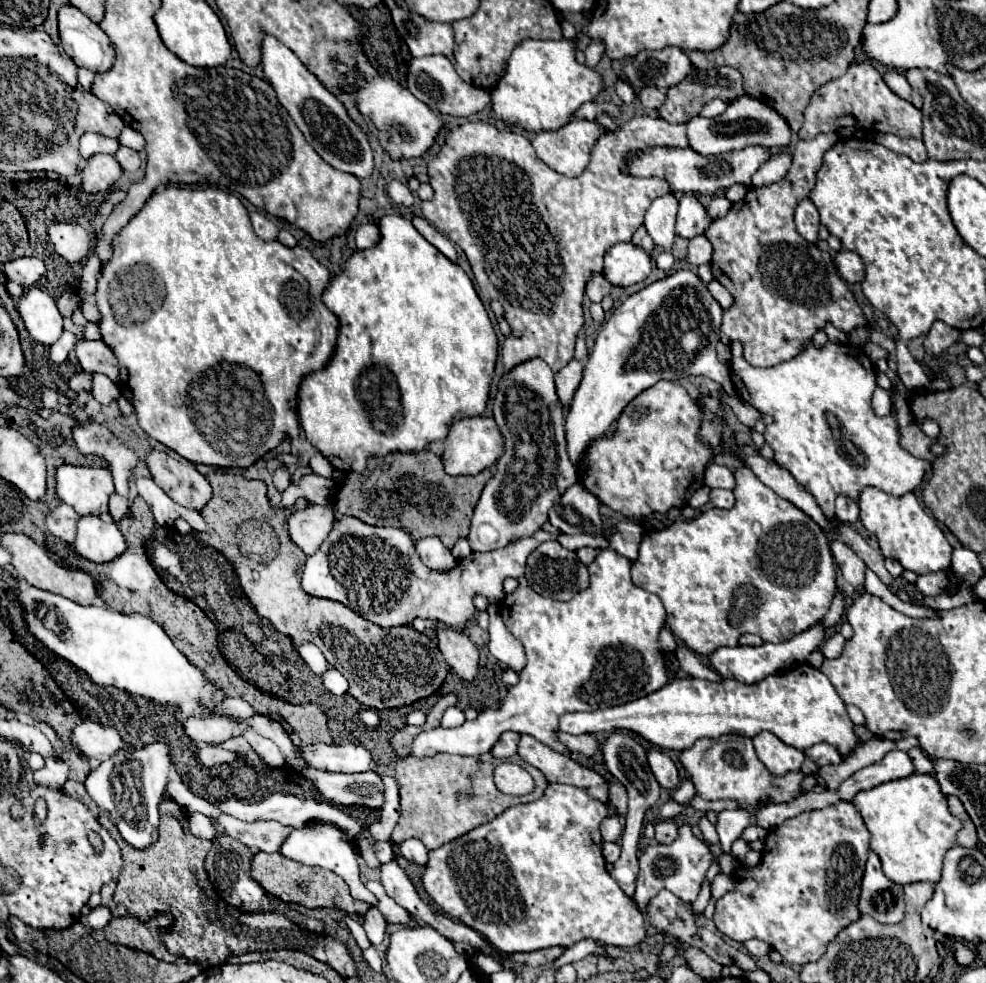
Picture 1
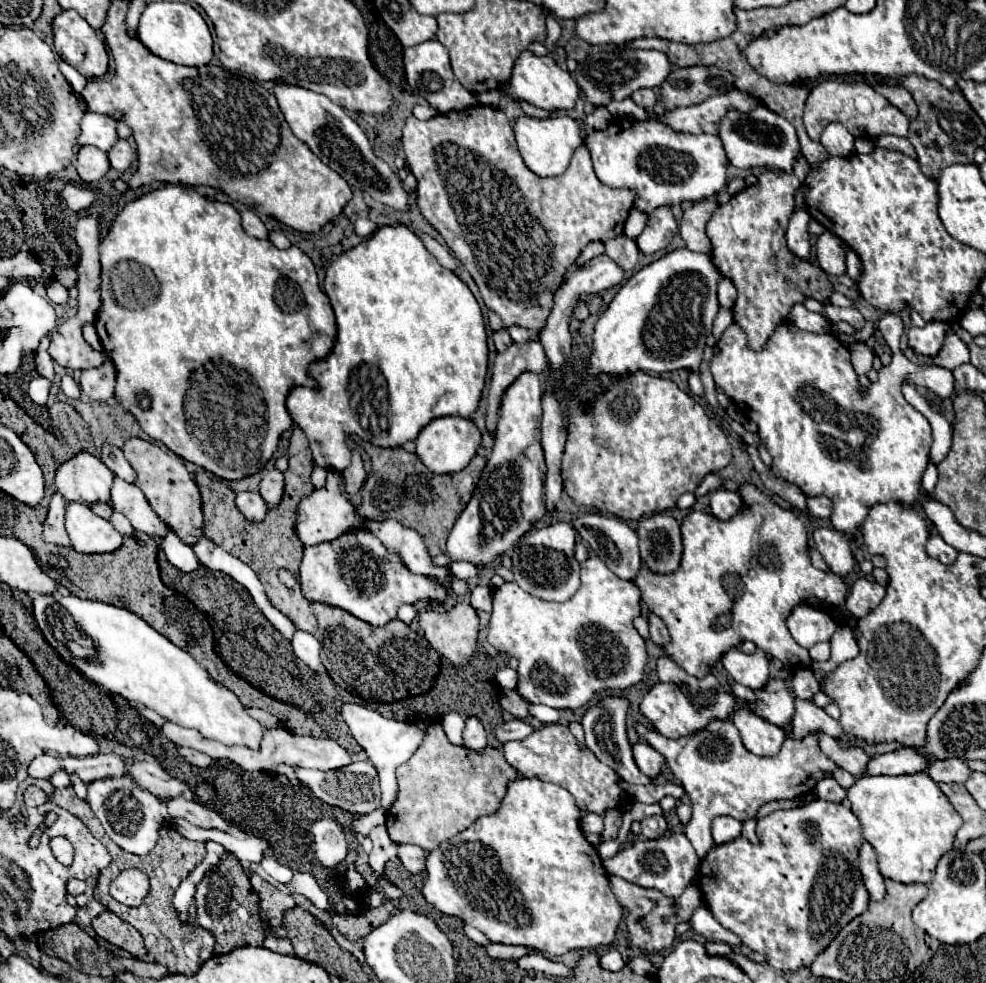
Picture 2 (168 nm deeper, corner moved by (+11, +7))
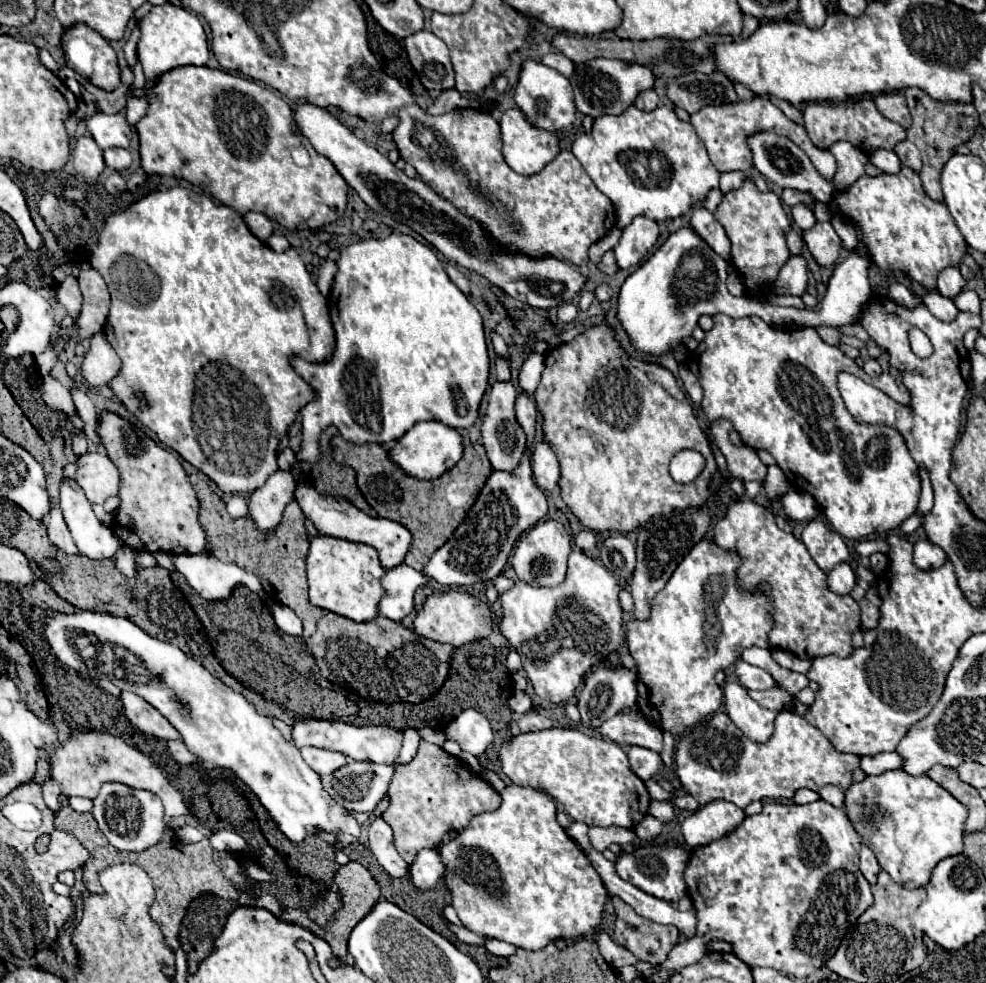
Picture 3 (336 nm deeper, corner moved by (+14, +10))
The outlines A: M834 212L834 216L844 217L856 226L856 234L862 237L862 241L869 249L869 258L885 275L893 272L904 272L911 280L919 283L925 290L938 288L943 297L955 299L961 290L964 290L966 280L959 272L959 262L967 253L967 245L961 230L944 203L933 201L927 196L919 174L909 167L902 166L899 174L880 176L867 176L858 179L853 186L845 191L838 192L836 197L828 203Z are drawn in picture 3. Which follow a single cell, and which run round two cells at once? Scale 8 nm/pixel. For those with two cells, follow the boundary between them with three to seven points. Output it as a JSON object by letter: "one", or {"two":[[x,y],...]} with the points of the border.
{"A":{"two":[[957,267],[951,265],[944,268],[937,275],[937,286]]}}

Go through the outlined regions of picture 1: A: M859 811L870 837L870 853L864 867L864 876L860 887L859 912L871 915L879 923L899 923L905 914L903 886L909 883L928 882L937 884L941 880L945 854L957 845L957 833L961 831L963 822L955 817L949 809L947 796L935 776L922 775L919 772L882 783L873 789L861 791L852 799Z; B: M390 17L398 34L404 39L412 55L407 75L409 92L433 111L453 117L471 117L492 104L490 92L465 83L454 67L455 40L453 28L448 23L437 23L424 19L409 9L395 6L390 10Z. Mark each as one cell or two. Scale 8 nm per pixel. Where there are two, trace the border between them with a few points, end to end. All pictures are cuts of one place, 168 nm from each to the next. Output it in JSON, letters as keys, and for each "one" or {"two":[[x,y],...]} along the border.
{"A":{"two":[[870,850],[878,857],[882,872],[894,882],[903,885]]},"B":{"two":[[412,58],[439,53],[444,54],[452,61]]}}

